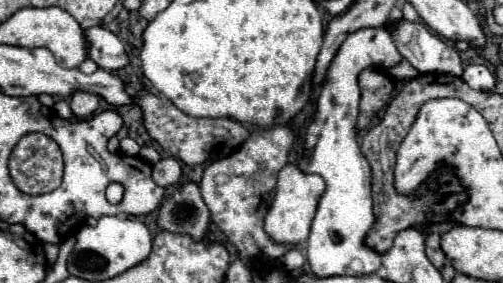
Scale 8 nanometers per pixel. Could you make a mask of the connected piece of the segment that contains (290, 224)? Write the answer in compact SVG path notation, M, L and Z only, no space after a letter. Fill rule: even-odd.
M285 165L279 171L277 177L277 187L273 191L271 203L269 203L269 213L265 217L265 231L275 243L295 243L303 245L309 237L309 227L317 211L317 203L325 191L325 181L323 177L315 173L303 173L297 165Z

